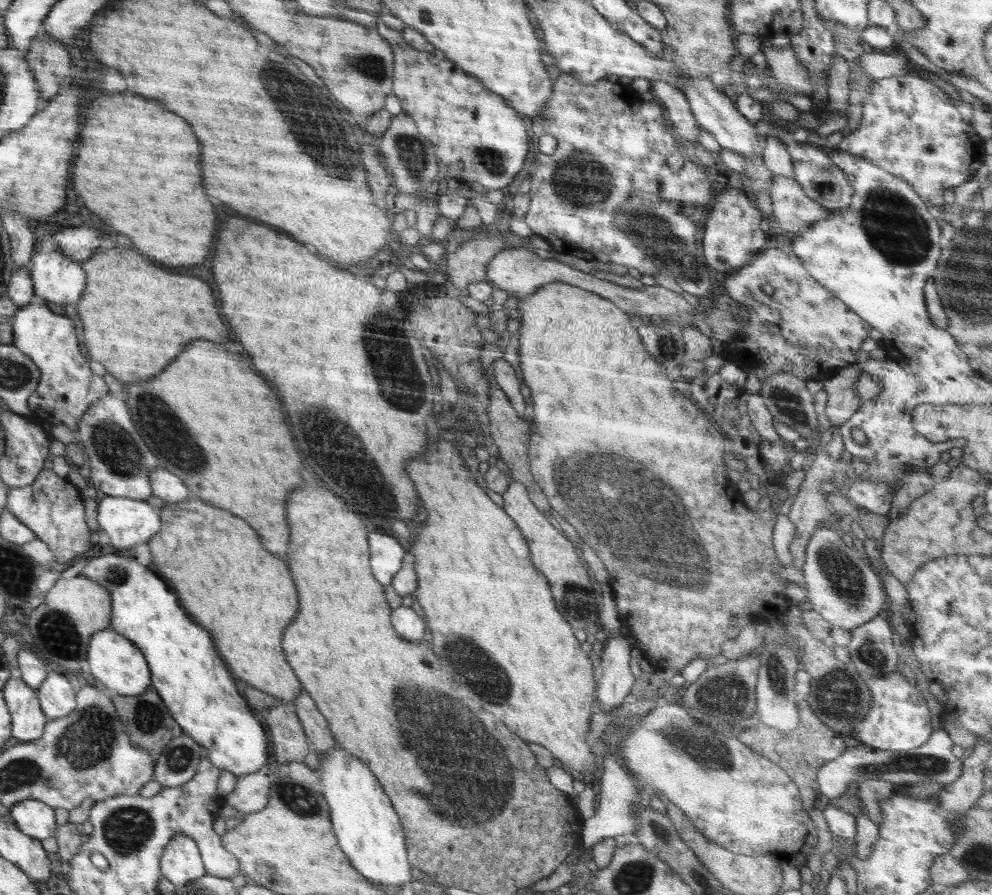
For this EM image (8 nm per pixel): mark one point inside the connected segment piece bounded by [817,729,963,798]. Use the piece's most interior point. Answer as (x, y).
(933, 761)

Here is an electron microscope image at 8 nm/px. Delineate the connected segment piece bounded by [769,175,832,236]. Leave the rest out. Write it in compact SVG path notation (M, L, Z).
M774 175L770 186L773 212L771 218L783 228L783 233L791 236L801 233L817 220L828 218L832 212L808 198L800 184L792 177Z

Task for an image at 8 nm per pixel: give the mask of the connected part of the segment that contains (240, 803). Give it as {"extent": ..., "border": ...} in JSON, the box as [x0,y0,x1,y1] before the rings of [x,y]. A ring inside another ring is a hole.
{"extent":[224,771,273,814],"border":[[[266,771],[239,776],[234,791],[224,799],[224,802],[243,814],[258,812],[268,804],[270,785],[273,781]]]}

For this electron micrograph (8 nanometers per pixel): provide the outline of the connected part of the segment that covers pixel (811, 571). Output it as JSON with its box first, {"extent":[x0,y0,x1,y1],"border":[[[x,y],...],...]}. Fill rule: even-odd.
{"extent":[803,524,889,630],"border":[[[829,524],[820,526],[805,548],[805,563],[803,574],[805,578],[805,601],[810,602],[814,610],[832,624],[840,628],[852,630],[866,624],[869,620],[879,617],[882,608],[889,603],[888,596],[883,588],[880,575],[871,569],[872,565],[860,558],[859,552],[849,543],[847,533],[840,531]]]}

